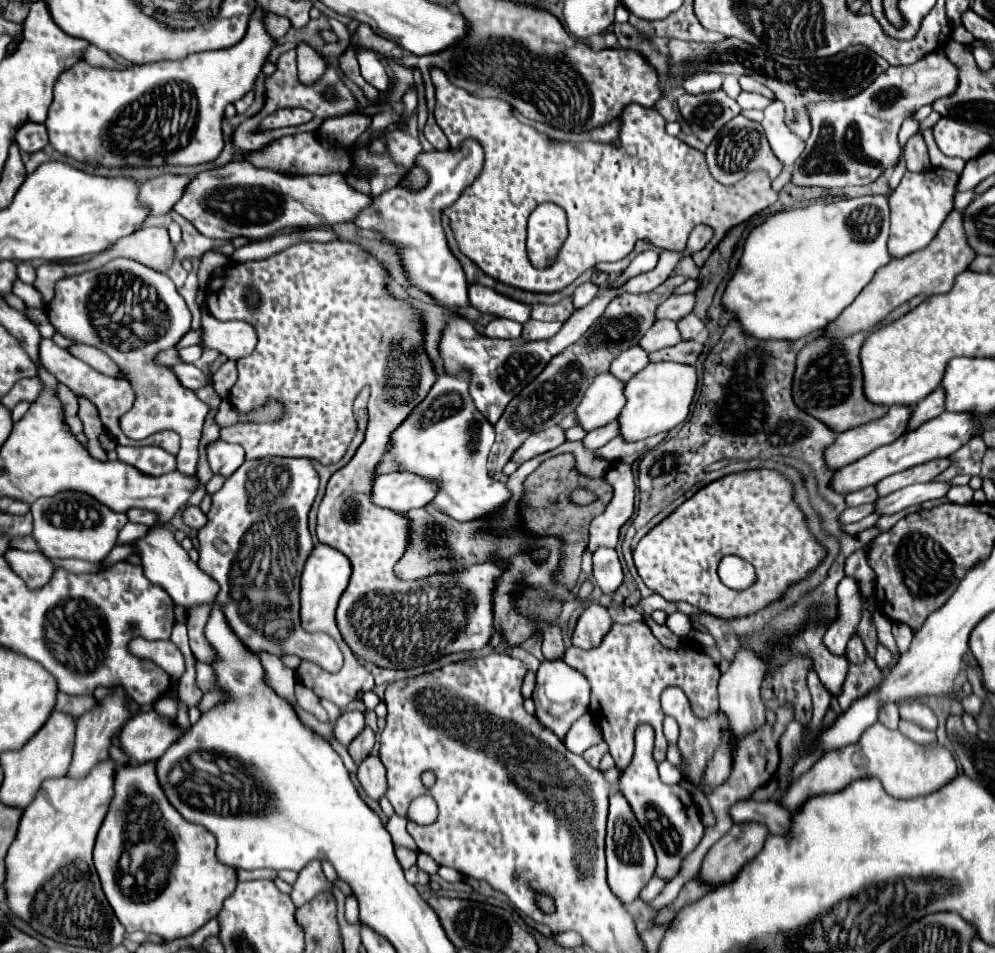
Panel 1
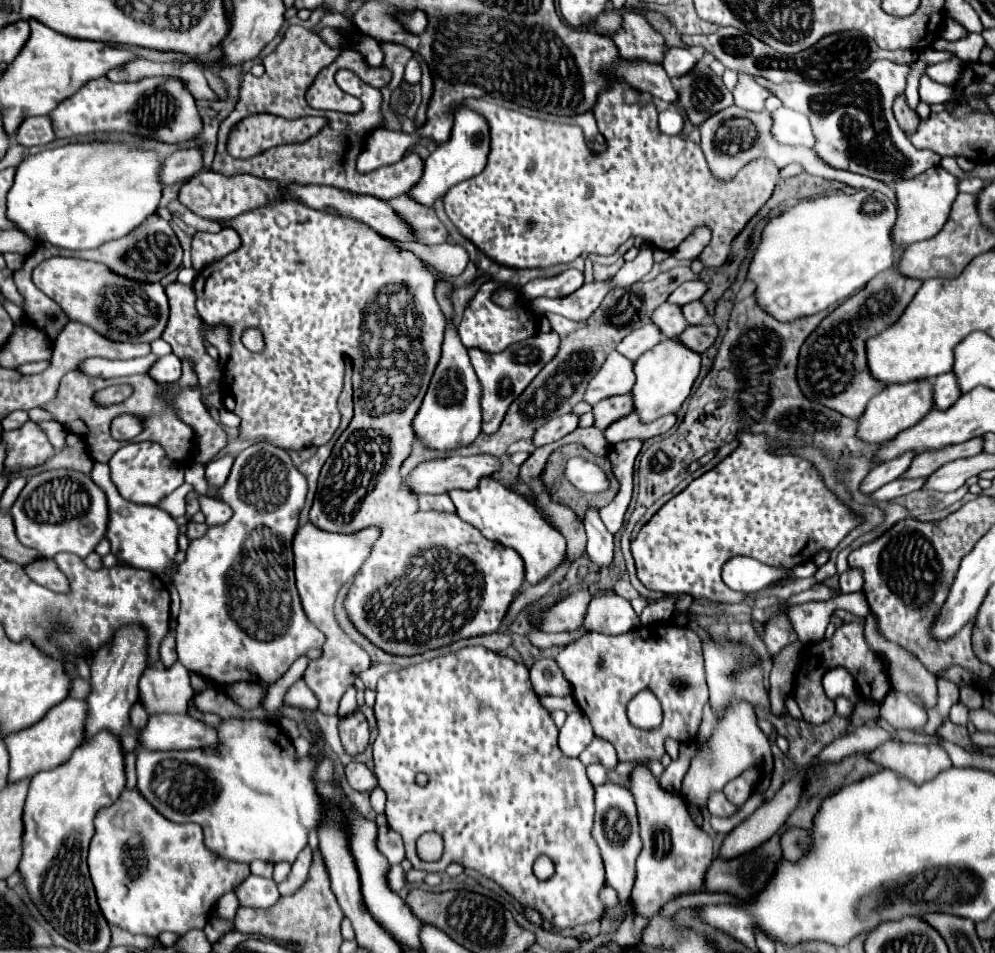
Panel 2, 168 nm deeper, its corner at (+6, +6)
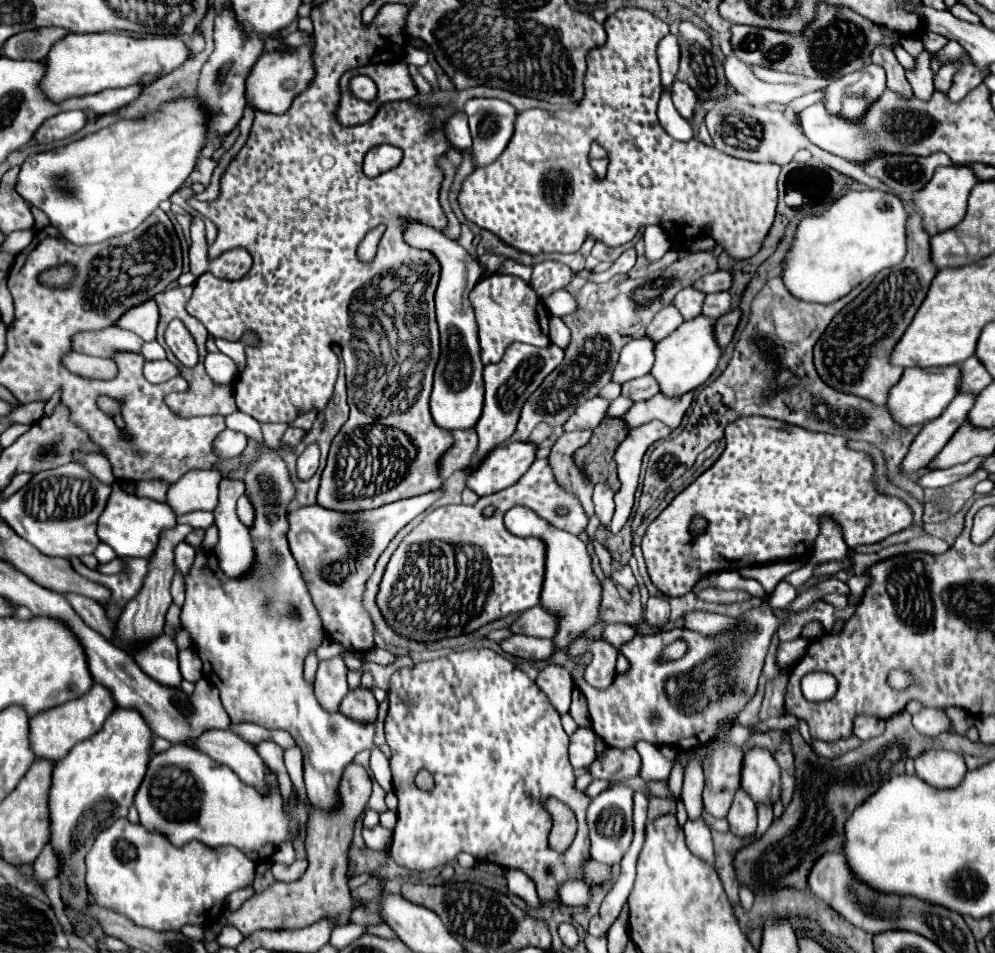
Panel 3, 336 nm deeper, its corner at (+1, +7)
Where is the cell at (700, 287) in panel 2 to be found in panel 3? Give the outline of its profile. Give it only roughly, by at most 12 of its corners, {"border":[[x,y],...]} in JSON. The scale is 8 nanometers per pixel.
{"border":[[717,270],[699,278],[693,288],[711,294],[731,286],[731,274]]}

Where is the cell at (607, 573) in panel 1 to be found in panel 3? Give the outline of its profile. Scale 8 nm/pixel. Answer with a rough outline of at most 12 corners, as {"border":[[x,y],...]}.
{"border":[[597,484],[593,492],[595,516],[609,528],[613,518],[613,490]]}

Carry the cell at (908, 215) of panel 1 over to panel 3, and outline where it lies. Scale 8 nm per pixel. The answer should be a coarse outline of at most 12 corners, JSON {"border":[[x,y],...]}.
{"border":[[937,168],[913,204],[929,236],[963,220],[977,178]]}

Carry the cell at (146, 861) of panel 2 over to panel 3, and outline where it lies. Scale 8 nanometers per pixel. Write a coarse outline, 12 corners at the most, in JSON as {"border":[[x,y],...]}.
{"border":[[117,820],[87,862],[95,904],[153,930],[209,926],[255,882],[233,846],[175,848]]}

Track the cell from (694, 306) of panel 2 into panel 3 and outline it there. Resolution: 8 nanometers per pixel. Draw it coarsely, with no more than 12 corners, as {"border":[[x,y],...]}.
{"border":[[729,292],[707,294],[701,314],[719,318],[729,312]]}

